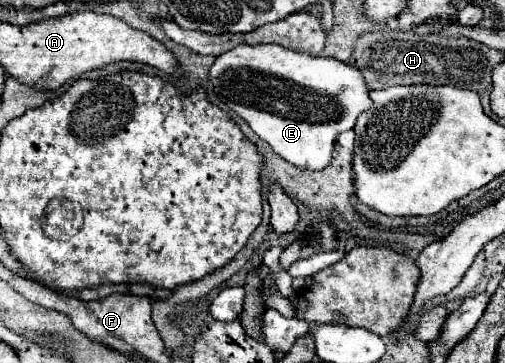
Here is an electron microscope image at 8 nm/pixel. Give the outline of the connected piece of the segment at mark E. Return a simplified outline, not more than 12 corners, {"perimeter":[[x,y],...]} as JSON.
{"perimeter":[[279,44],[217,56],[217,96],[281,158],[331,162],[359,70]]}

